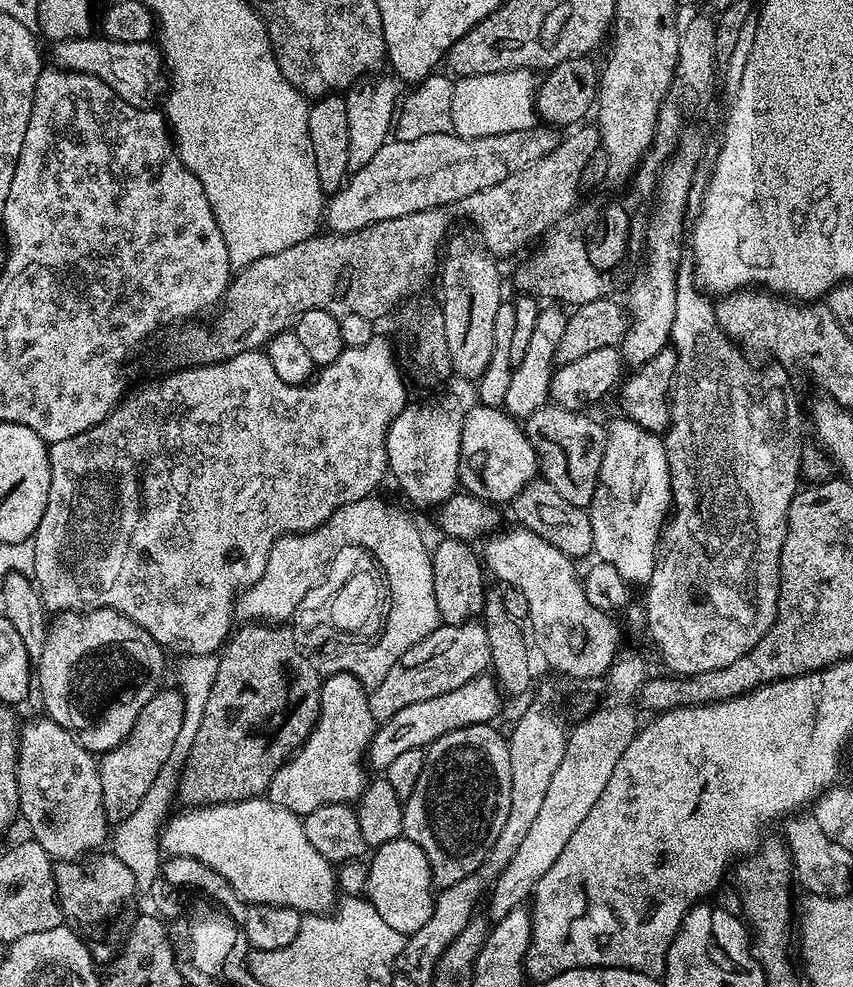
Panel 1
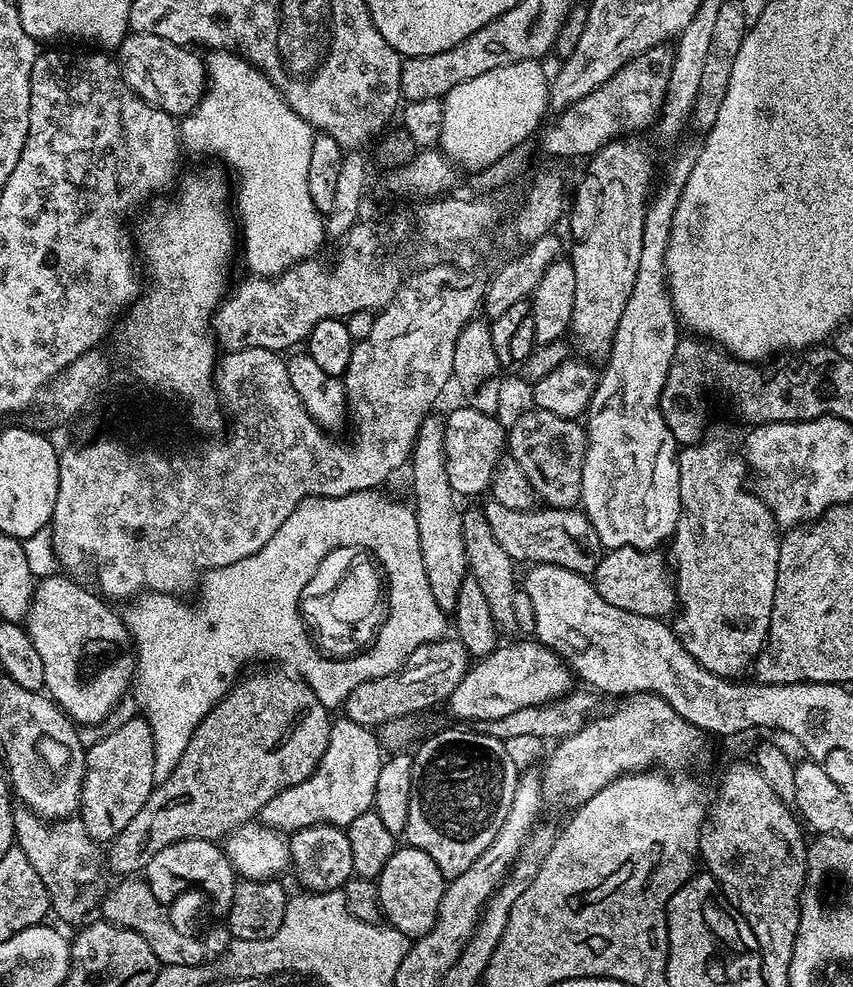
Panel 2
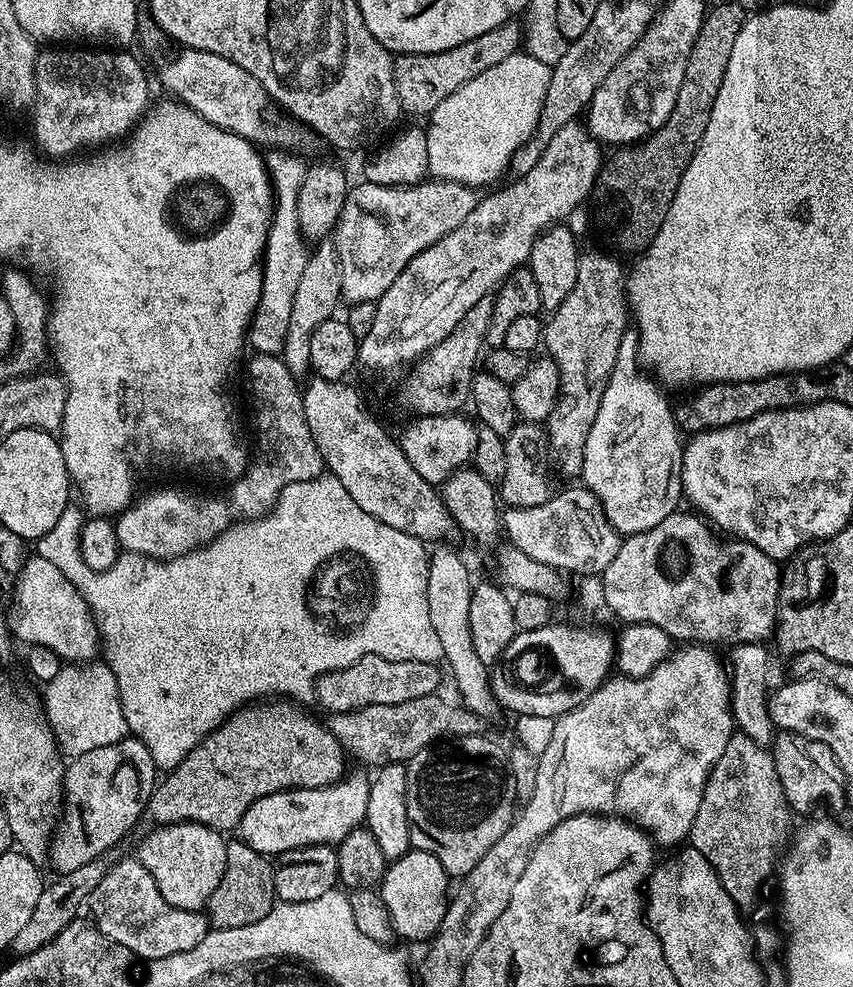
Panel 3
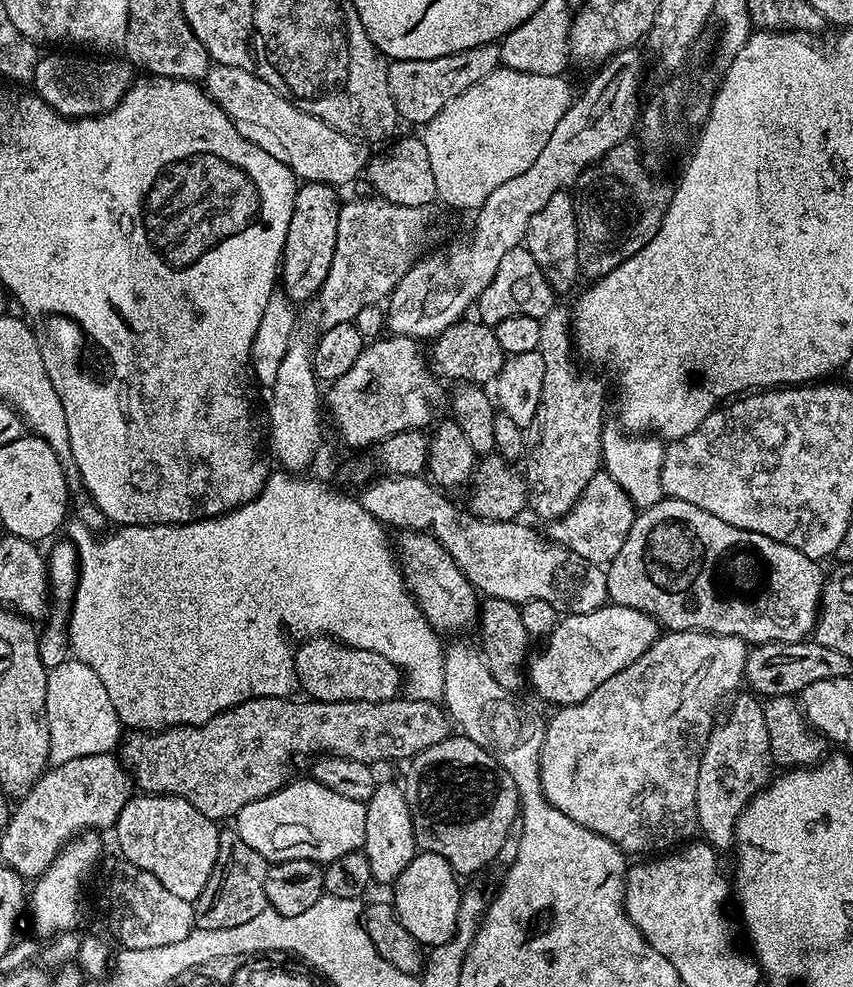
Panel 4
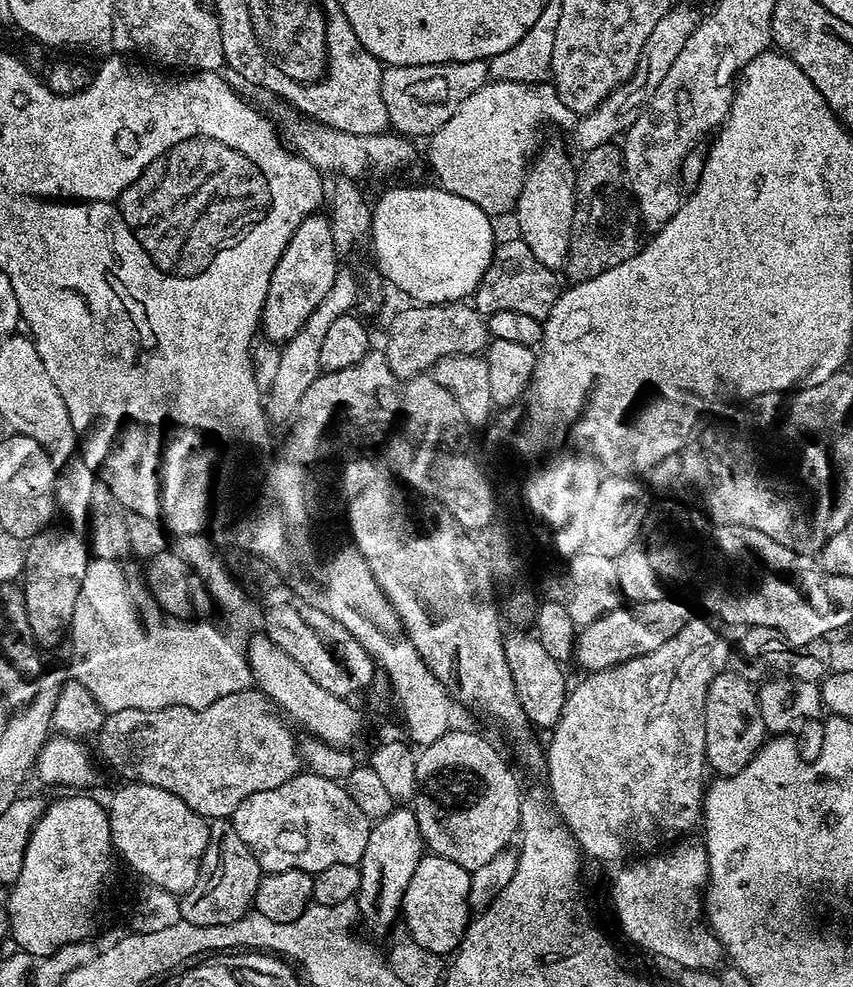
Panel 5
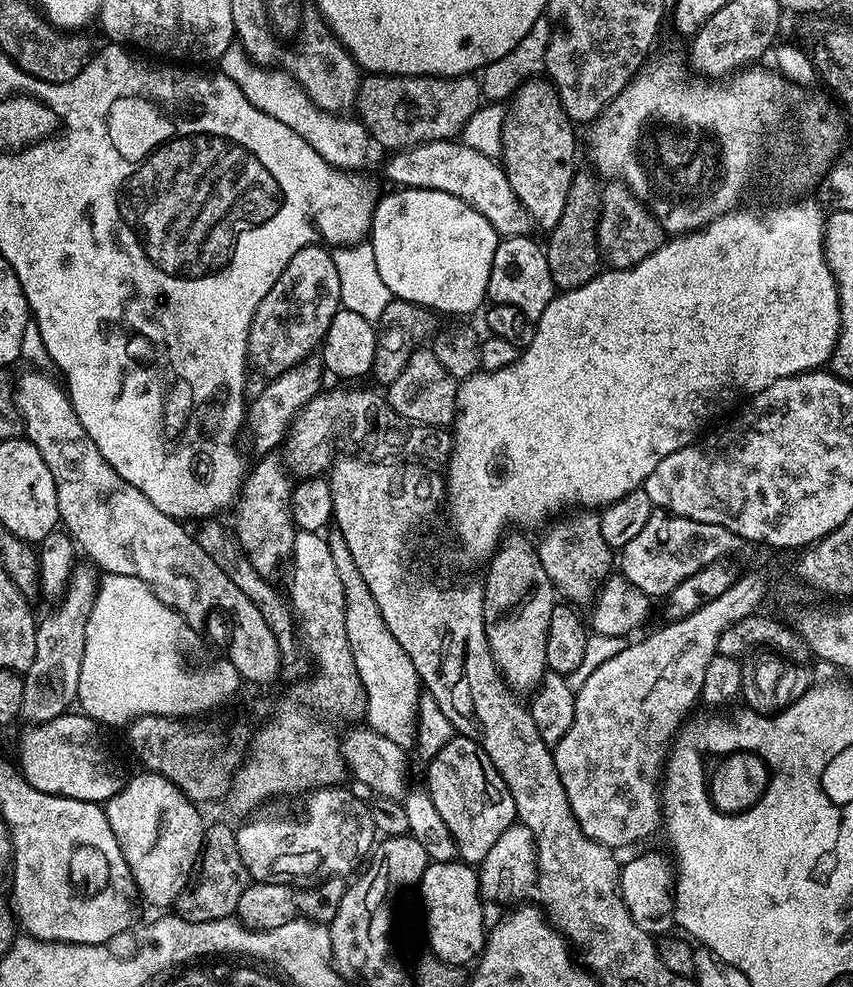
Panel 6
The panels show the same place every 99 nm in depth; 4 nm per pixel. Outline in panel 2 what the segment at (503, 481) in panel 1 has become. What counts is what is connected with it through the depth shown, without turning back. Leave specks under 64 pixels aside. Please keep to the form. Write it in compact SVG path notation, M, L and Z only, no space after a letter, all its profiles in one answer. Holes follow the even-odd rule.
M460 406L453 410L449 416L443 417L444 421L444 461L446 474L457 497L476 496L479 492L487 493L492 487L492 475L500 464L500 457L506 452L506 428L500 425L495 415L488 415L467 406Z

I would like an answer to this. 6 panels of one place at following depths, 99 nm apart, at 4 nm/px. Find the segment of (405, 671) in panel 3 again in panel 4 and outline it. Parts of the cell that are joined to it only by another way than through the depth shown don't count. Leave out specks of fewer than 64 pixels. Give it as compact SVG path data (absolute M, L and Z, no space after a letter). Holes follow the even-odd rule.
M329 635L313 636L301 644L304 645L295 649L296 679L311 699L322 702L382 702L401 695L401 669L394 662L382 658L382 654L354 648Z

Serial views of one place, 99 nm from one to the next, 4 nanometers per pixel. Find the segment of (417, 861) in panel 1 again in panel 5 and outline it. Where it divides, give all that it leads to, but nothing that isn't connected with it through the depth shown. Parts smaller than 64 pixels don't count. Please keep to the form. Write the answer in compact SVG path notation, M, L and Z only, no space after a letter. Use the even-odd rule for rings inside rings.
M426 854L418 862L418 870L410 878L410 886L404 891L402 905L402 924L418 942L418 946L426 946L441 958L455 953L461 947L468 916L468 887L473 877L458 862L450 862L450 858L442 858Z

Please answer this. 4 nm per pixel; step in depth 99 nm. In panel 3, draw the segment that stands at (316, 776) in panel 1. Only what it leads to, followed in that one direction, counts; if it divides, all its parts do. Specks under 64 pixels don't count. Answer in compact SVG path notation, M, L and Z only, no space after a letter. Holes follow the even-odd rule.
M349 771L339 784L332 784L329 788L289 788L286 792L266 794L266 798L255 800L250 810L246 810L246 814L240 819L239 839L269 858L279 858L284 852L302 846L339 845L340 840L350 834L350 830L365 823L366 802L370 798L369 783L369 773Z

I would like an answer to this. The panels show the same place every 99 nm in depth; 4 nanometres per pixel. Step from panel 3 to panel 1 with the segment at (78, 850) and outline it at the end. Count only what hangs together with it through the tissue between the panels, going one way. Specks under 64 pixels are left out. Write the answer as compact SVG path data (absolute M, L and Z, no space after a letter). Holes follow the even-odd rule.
M161 687L156 696L146 702L142 714L138 714L128 737L99 757L105 814L109 821L119 822L130 818L130 814L142 806L142 798L146 798L150 782L158 778L162 766L170 758L170 750L174 750L178 742L178 730L182 730L183 717L184 697L175 687Z

